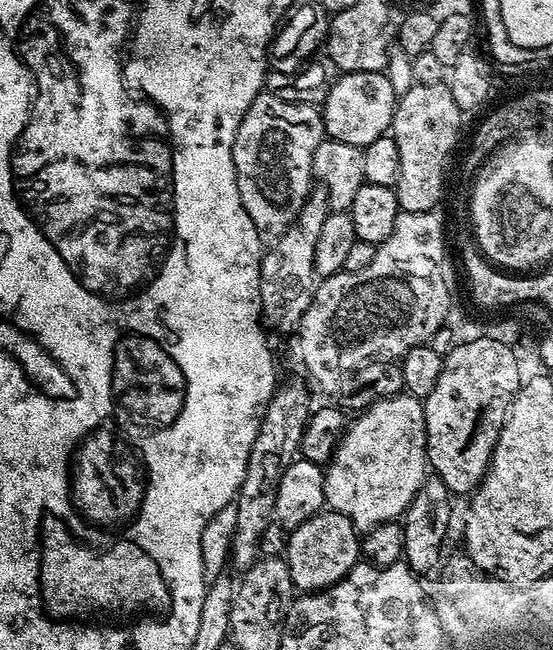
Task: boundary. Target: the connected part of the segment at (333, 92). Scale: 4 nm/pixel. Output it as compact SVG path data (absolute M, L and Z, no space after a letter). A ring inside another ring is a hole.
M345 72L337 75L322 105L325 137L359 148L370 146L374 138L385 135L391 129L397 99L398 89L384 72Z

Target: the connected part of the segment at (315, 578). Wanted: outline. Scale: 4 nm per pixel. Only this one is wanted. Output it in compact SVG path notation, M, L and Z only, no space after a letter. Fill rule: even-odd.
M322 510L291 529L286 536L286 559L293 589L318 592L336 584L361 559L361 539L350 518L331 510Z

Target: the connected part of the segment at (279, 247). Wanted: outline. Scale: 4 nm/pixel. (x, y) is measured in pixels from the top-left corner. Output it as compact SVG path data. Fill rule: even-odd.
M319 186L313 187L296 221L275 237L276 245L269 252L267 249L261 255L260 307L269 329L277 328L280 332L292 334L300 327L302 314L306 314L312 296L316 293L318 277L314 266L314 245L318 243L318 233L329 211L326 190Z

